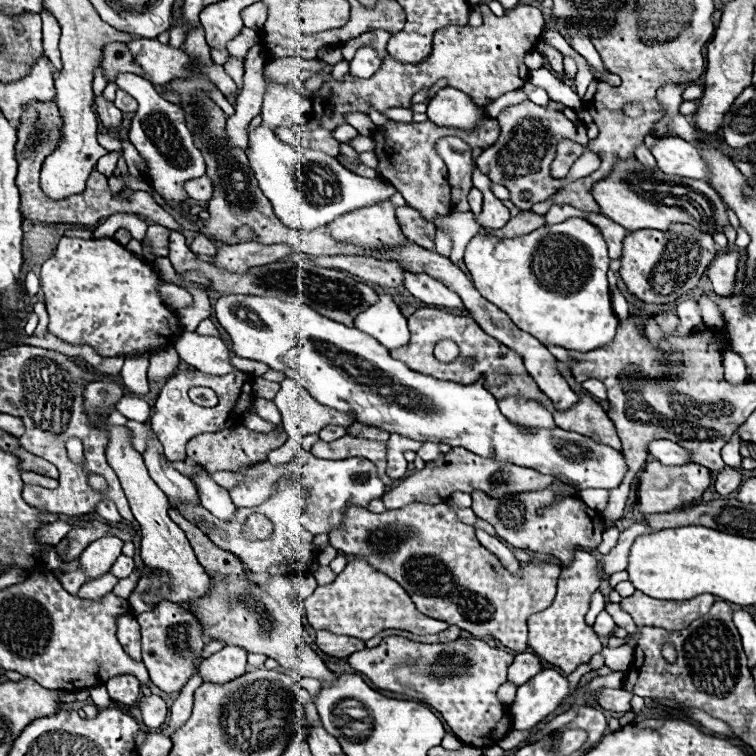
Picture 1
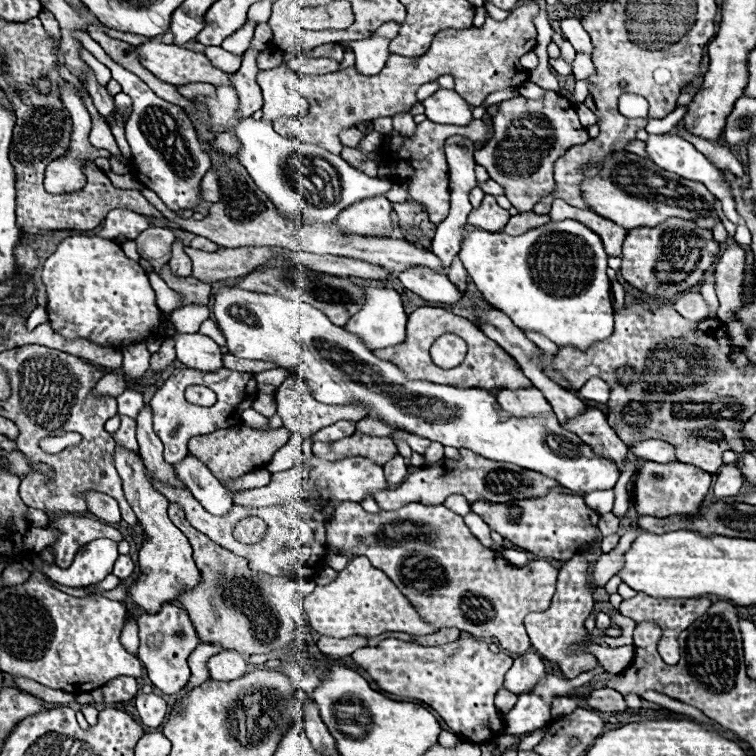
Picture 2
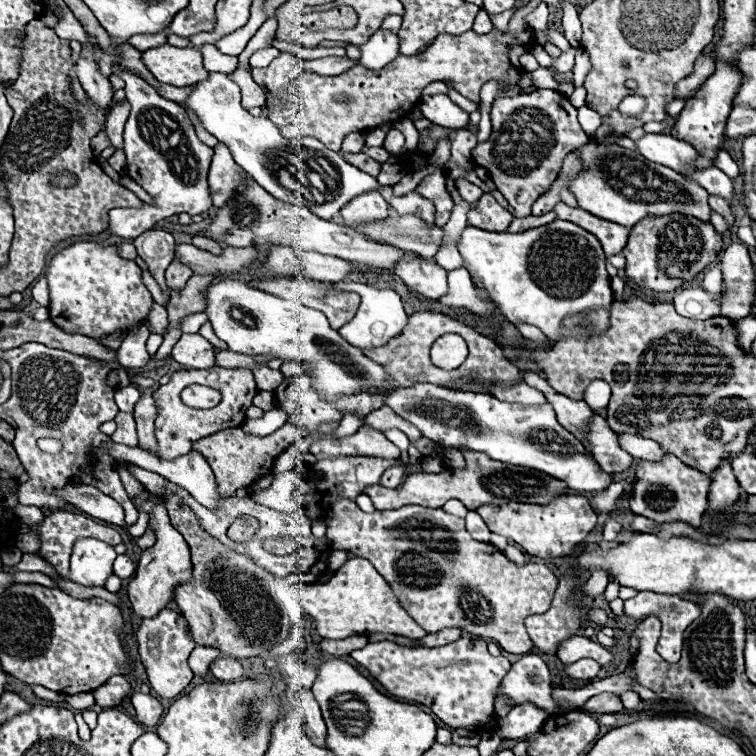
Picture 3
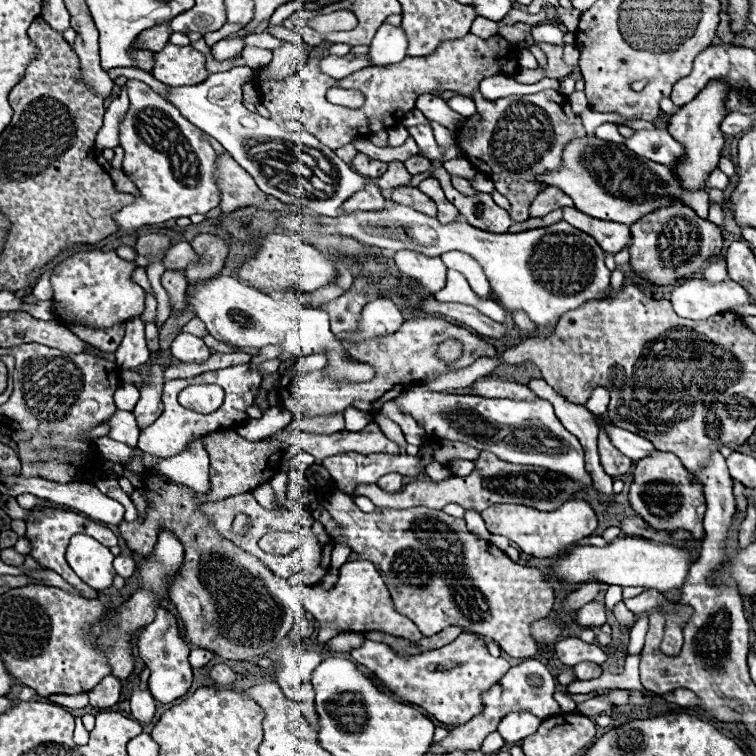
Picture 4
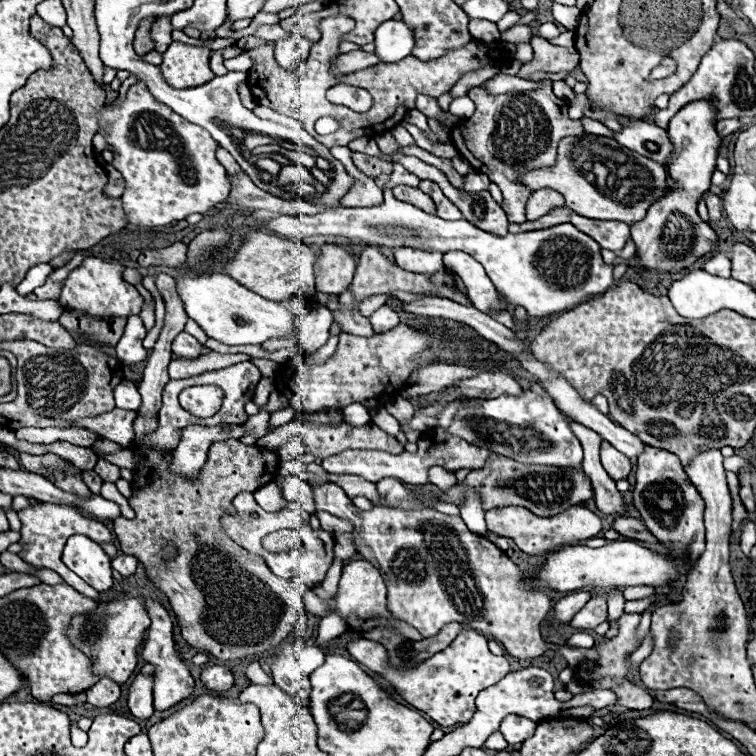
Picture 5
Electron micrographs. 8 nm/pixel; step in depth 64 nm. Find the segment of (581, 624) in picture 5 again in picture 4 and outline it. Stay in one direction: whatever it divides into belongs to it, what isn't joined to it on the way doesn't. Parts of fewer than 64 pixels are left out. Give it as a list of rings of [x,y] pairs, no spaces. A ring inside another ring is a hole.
[[[590,602],[576,612],[574,622],[584,628],[598,628],[606,622],[606,608],[600,602]]]

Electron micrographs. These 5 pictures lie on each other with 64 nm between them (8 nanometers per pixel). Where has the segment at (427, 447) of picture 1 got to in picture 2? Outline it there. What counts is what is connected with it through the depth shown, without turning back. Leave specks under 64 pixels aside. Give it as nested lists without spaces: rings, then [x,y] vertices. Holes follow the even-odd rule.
[[[432,442],[423,456],[426,460],[435,463],[444,457],[444,446],[439,442]]]

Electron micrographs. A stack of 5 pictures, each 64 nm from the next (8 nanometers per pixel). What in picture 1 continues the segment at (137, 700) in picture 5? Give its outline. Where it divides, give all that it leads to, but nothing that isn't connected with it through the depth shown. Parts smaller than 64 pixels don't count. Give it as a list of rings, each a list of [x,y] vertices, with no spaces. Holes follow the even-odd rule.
[[[140,696],[138,698],[138,708],[142,712],[142,722],[148,726],[148,728],[158,728],[162,726],[162,722],[166,720],[166,714],[168,714],[168,706],[166,702],[160,698],[160,696]]]

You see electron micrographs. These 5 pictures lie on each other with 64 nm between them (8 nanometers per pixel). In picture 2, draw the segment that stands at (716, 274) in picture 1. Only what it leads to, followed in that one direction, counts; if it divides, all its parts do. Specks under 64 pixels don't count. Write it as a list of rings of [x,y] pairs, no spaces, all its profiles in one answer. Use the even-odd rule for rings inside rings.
[[[732,244],[716,262],[716,292],[720,300],[718,318],[722,322],[734,322],[736,312],[742,310],[746,252],[742,246]]]

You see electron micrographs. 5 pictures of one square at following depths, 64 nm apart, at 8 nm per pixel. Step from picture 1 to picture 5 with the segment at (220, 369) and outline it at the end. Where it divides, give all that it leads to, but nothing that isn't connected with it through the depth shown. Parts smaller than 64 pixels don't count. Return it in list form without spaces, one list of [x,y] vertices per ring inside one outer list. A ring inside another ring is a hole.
[[[180,332],[172,342],[172,352],[176,356],[184,358],[198,358],[204,354],[204,346],[198,344],[198,340],[186,332]]]

